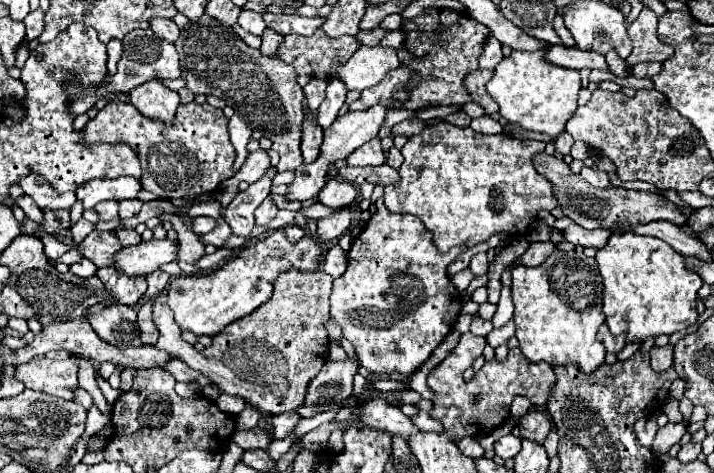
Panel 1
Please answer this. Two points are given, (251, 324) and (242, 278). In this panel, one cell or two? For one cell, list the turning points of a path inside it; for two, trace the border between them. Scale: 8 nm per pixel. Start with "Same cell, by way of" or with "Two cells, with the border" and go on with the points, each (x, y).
Two cells, with the border (214, 337), (230, 325), (230, 323), (243, 319), (246, 315), (252, 314), (252, 311), (267, 303), (273, 293), (272, 281), (277, 279), (281, 272)

